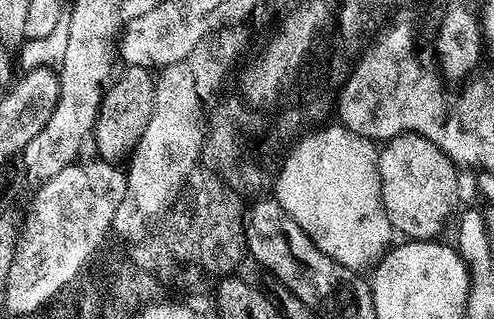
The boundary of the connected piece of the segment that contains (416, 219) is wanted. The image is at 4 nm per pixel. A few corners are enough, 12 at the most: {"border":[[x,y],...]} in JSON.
{"border":[[398,134],[378,150],[390,225],[439,237],[459,167],[432,140]]}

